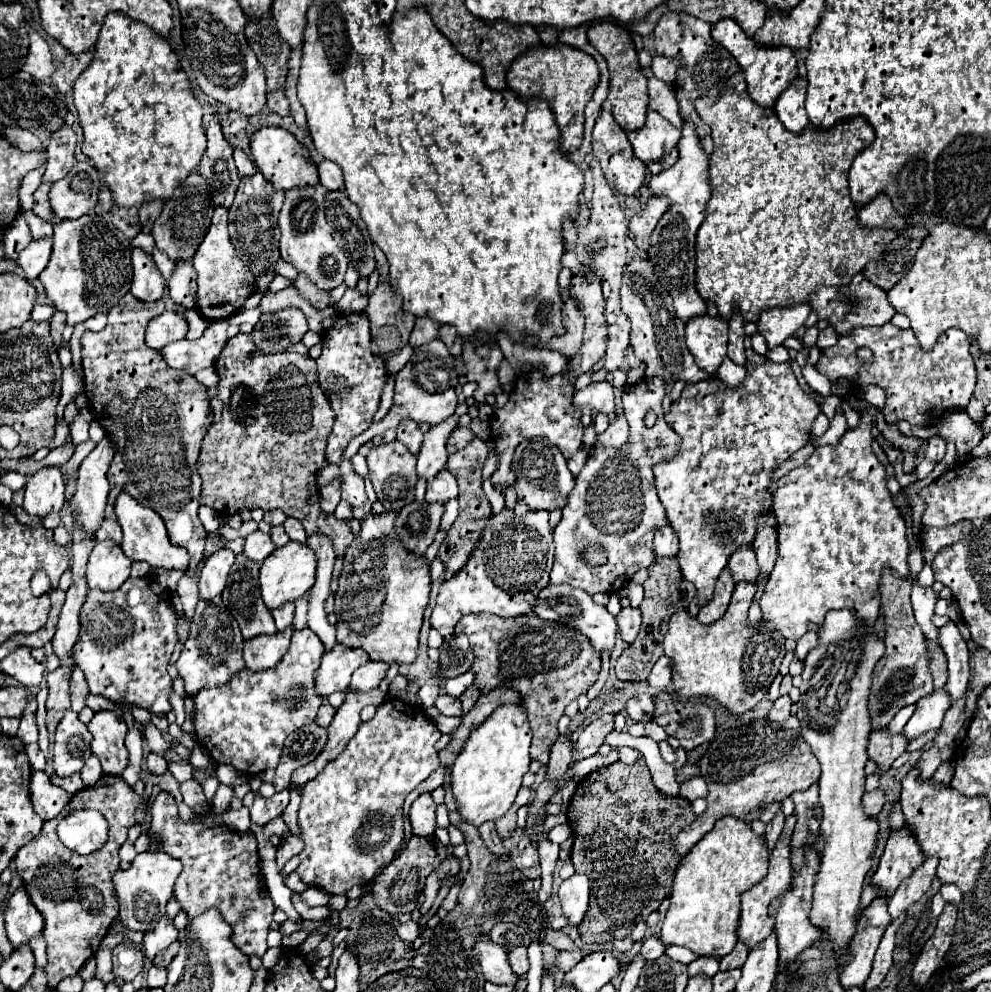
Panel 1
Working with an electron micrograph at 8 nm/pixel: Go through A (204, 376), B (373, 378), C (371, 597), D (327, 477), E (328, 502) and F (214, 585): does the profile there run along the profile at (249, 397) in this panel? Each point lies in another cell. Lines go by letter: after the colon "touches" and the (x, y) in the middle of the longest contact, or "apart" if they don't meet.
A: touches (217, 374)
B: touches (331, 408)
C: touches (347, 546)
D: touches (318, 473)
E: touches (320, 504)
F: apart

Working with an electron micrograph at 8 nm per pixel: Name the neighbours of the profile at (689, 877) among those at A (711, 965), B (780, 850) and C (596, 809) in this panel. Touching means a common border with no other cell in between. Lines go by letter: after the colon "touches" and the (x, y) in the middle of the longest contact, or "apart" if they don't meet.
A: touches (710, 954)
B: touches (747, 890)
C: touches (673, 879)

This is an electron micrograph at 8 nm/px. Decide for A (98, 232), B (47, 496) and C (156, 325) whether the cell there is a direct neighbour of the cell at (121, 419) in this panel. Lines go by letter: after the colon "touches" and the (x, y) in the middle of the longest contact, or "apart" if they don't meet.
A: touches (118, 302)
B: apart
C: touches (145, 331)

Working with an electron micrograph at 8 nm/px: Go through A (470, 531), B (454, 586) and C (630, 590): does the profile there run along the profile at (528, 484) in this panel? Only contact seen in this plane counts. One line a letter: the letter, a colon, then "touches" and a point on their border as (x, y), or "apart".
A: apart
B: touches (532, 508)
C: apart

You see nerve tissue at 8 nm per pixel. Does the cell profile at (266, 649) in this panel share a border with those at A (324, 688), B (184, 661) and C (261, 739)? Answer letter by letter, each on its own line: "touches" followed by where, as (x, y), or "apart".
A: apart
B: touches (242, 654)
C: touches (277, 661)

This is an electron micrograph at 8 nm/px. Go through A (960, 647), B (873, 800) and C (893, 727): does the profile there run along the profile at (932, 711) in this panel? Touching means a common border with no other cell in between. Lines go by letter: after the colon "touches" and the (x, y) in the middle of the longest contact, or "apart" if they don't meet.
A: touches (948, 693)
B: apart
C: touches (910, 718)

